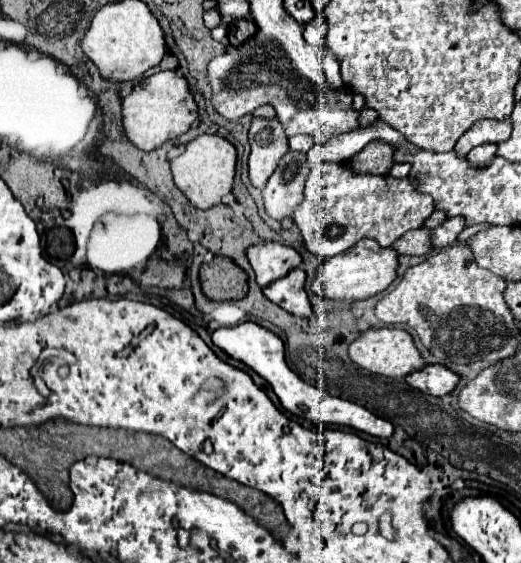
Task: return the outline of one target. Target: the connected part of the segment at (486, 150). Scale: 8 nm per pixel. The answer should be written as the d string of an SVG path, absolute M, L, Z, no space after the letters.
M480 144L480 146L472 148L466 158L470 160L470 164L480 168L480 166L486 166L492 158L496 158L496 150L498 150L496 144Z

